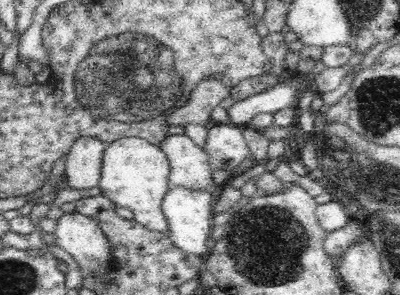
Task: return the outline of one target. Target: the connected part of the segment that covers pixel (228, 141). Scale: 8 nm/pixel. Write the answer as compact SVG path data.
M214 123L209 126L204 151L208 154L209 165L212 167L213 172L225 170L229 174L229 178L231 178L234 175L230 173L234 172L238 165L250 159L250 148L248 148L242 131L243 127L230 124Z

